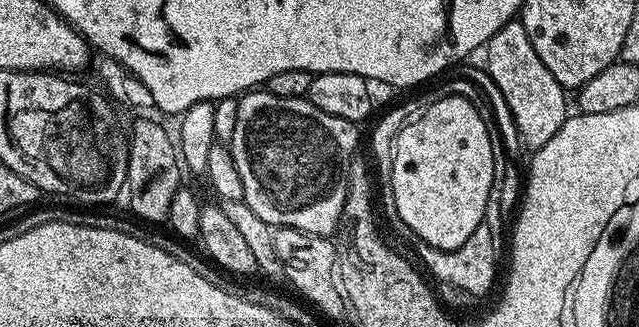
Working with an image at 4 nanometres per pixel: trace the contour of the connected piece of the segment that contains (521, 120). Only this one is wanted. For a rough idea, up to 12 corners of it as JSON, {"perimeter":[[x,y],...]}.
{"perimeter":[[522,21],[487,42],[520,144],[538,149],[569,118]]}

